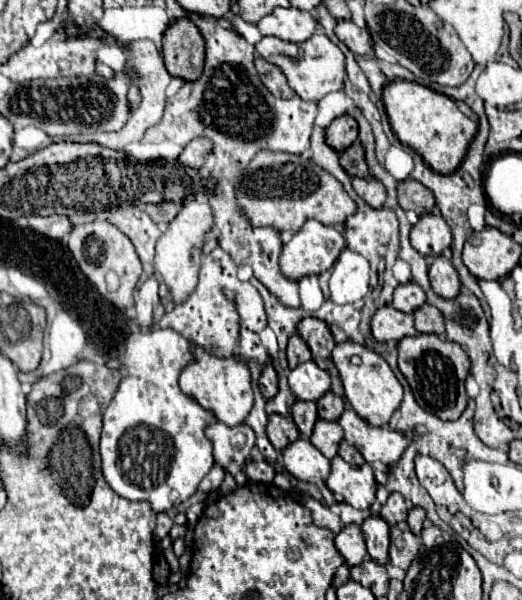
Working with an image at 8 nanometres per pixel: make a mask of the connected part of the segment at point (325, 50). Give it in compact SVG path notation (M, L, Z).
M321 29L315 31L313 37L303 43L291 43L279 37L263 37L255 45L255 49L263 59L277 65L285 73L289 87L305 101L319 103L319 99L323 99L327 93L339 91L345 87L345 77L347 77L345 55L335 43L329 41L329 37Z

